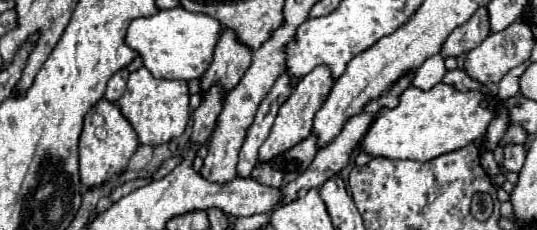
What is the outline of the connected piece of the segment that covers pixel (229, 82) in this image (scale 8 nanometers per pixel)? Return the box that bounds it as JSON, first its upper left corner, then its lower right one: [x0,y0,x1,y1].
[200,29,252,93]

